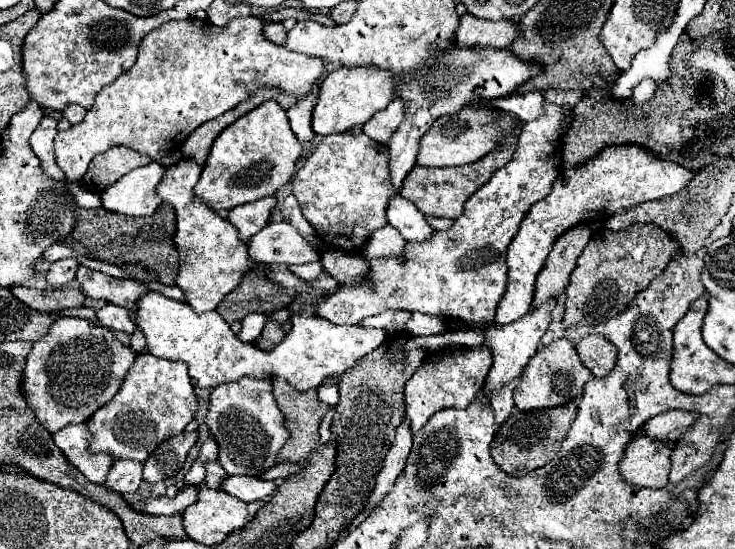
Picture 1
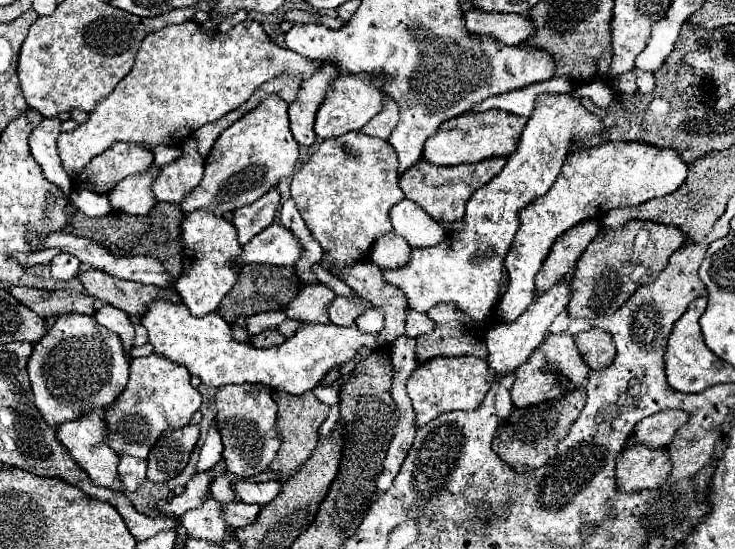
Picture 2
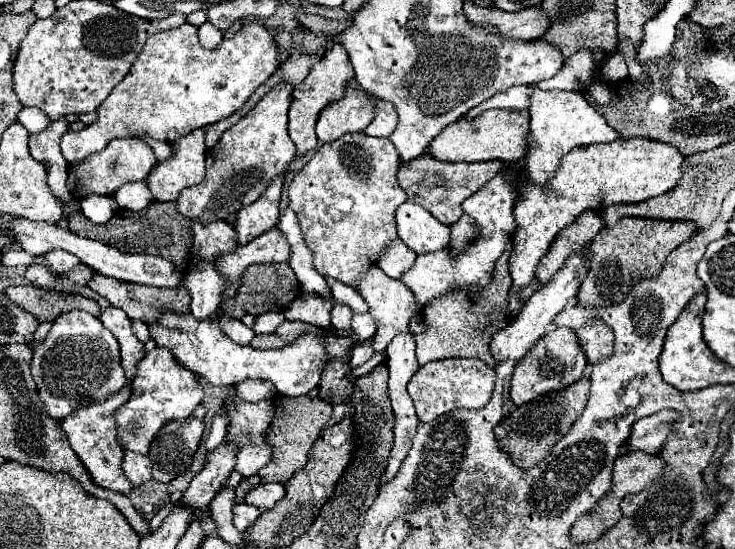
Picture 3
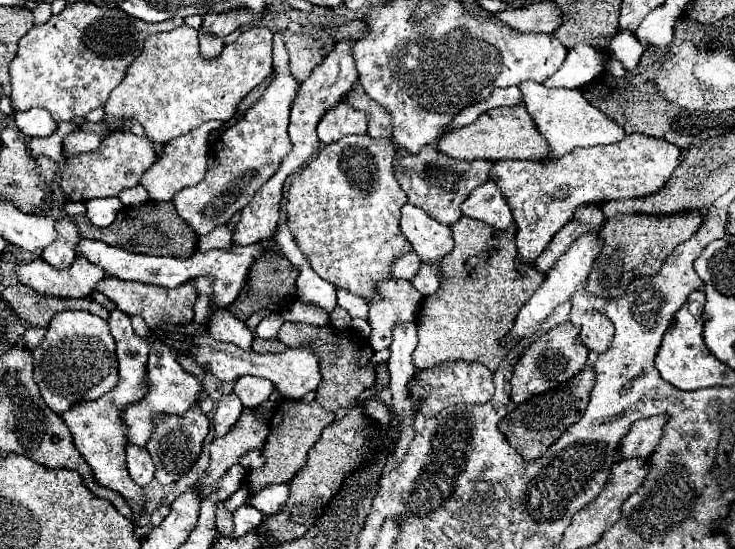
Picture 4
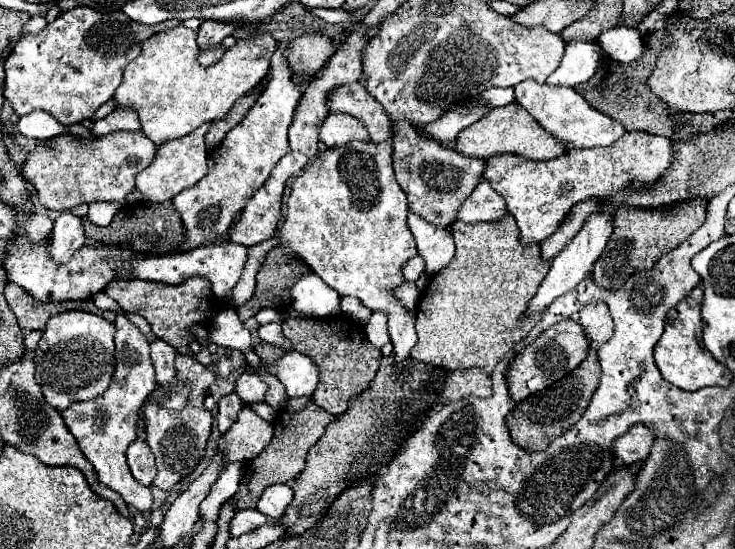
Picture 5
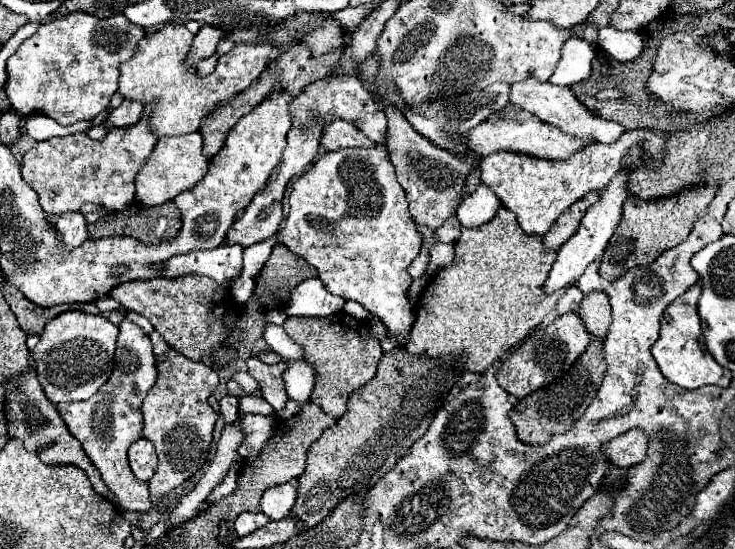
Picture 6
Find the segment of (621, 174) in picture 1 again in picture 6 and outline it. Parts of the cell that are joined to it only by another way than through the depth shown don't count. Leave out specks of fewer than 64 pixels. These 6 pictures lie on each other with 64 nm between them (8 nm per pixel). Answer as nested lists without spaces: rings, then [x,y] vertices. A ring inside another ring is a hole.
[[[628,130],[614,144],[588,144],[566,160],[540,160],[526,154],[498,152],[482,158],[482,182],[488,184],[502,200],[502,204],[516,214],[520,228],[528,236],[544,236],[564,210],[568,210],[576,200],[592,190],[602,194],[608,182],[618,172],[636,168],[658,168],[666,152],[664,142],[666,138],[654,130]],[[640,140],[642,154],[632,166],[628,166],[624,158],[628,156],[630,148],[634,148]]]

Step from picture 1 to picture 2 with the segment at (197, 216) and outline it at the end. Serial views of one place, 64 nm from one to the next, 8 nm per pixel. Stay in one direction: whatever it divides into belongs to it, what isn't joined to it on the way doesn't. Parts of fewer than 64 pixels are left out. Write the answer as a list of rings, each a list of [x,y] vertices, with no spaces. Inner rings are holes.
[[[188,138],[182,144],[182,156],[160,168],[158,178],[154,180],[154,194],[160,202],[180,204],[186,194],[202,180],[204,176],[204,160],[196,150],[196,142]],[[194,210],[184,214],[182,244],[184,270],[174,288],[194,316],[206,316],[218,308],[220,300],[236,284],[240,266],[234,266],[234,258],[238,260],[238,256],[242,254],[242,246],[236,238],[234,224],[224,220],[222,216],[212,216],[208,210]]]

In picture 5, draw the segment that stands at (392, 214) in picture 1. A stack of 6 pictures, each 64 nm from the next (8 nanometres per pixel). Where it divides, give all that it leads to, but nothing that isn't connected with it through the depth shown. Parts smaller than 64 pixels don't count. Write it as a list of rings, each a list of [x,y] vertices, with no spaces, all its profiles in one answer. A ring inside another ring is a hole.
[[[408,210],[406,224],[414,236],[416,250],[426,262],[426,274],[436,274],[454,258],[454,240],[450,230],[426,222],[422,216]]]

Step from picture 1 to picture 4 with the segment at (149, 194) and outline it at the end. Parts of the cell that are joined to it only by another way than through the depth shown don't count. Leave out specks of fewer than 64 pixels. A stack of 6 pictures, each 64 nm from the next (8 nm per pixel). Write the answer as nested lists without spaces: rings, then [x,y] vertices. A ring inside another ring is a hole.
[[[138,184],[134,188],[124,188],[120,194],[118,194],[118,200],[124,204],[124,206],[142,206],[144,202],[150,200],[148,192]]]

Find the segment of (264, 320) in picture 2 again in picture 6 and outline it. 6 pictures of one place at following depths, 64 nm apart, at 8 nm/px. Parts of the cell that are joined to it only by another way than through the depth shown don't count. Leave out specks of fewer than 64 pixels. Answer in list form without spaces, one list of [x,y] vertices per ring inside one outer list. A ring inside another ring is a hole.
[[[266,324],[264,328],[264,340],[266,344],[282,354],[284,360],[294,360],[294,358],[302,358],[302,348],[298,344],[292,342],[290,336],[284,334],[284,328],[282,326],[276,326],[276,324]]]

